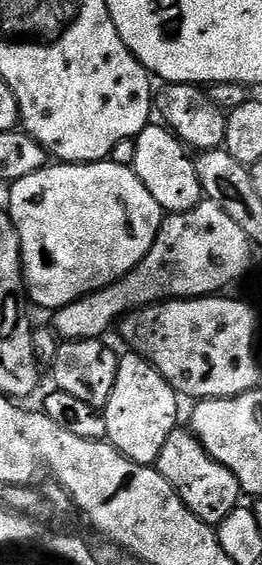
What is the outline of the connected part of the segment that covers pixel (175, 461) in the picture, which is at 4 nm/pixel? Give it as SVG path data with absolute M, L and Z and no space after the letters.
M179 427L168 435L168 443L164 443L164 451L160 451L157 470L168 479L170 486L178 492L180 499L204 524L216 527L231 511L239 508L238 497L243 496L240 483L228 467L216 463L212 455L194 438L189 428Z

